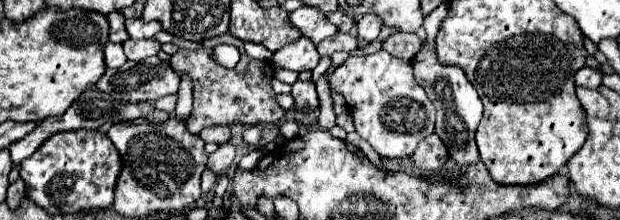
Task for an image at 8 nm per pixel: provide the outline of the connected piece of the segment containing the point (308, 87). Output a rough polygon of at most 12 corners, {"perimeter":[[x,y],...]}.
{"perimeter":[[293,84],[295,110],[307,114],[319,108],[315,84]]}

